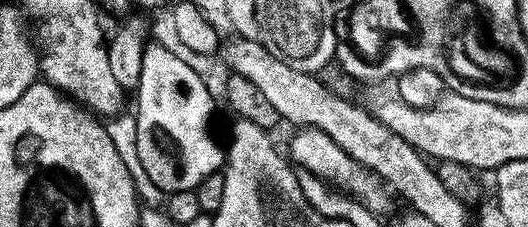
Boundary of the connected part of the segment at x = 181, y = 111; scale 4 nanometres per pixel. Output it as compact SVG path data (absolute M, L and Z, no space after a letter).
M148 43L143 50L139 87L134 96L137 155L141 157L141 166L145 166L145 174L153 178L163 193L192 191L206 176L214 176L222 169L225 152L211 133L211 111L215 104L211 101L211 92L206 82L195 73L193 65L186 64L173 49L163 44Z

